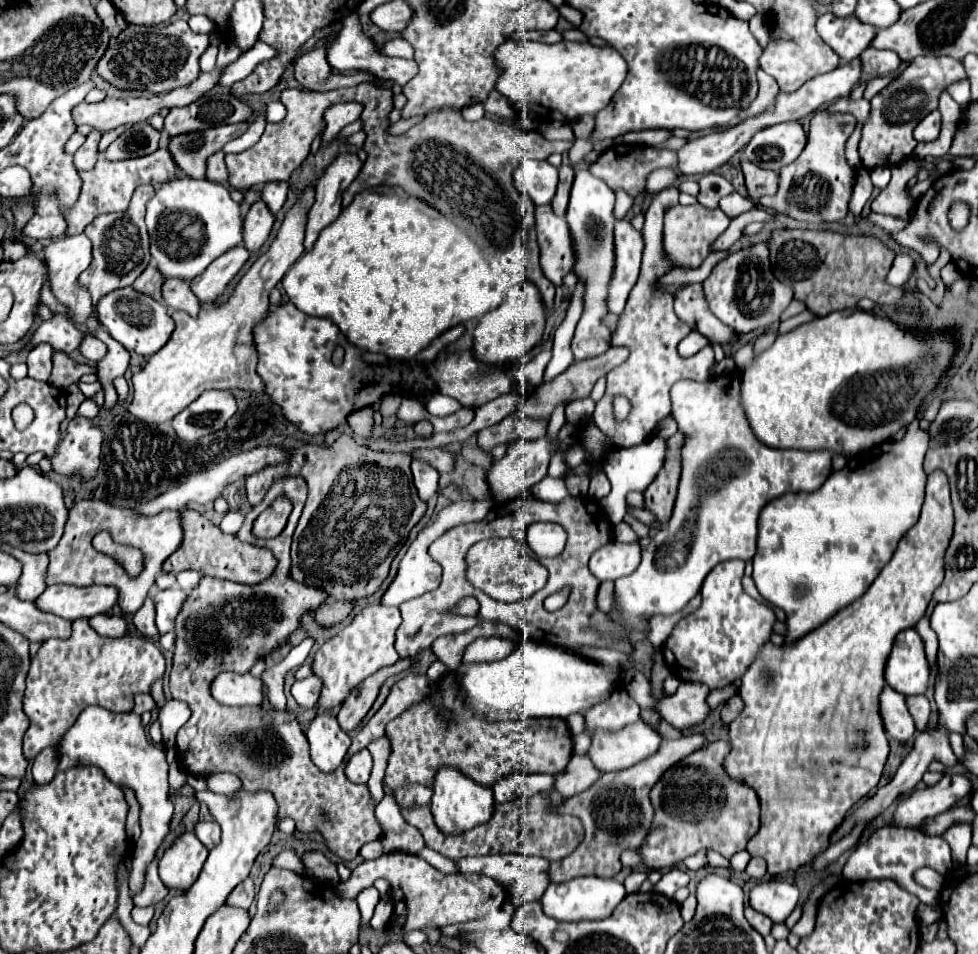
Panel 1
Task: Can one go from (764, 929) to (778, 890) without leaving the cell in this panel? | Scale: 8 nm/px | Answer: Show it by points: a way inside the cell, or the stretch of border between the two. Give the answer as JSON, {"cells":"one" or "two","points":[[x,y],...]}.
{"cells":"two","points":[[747,903],[755,911],[770,917],[774,924]]}

